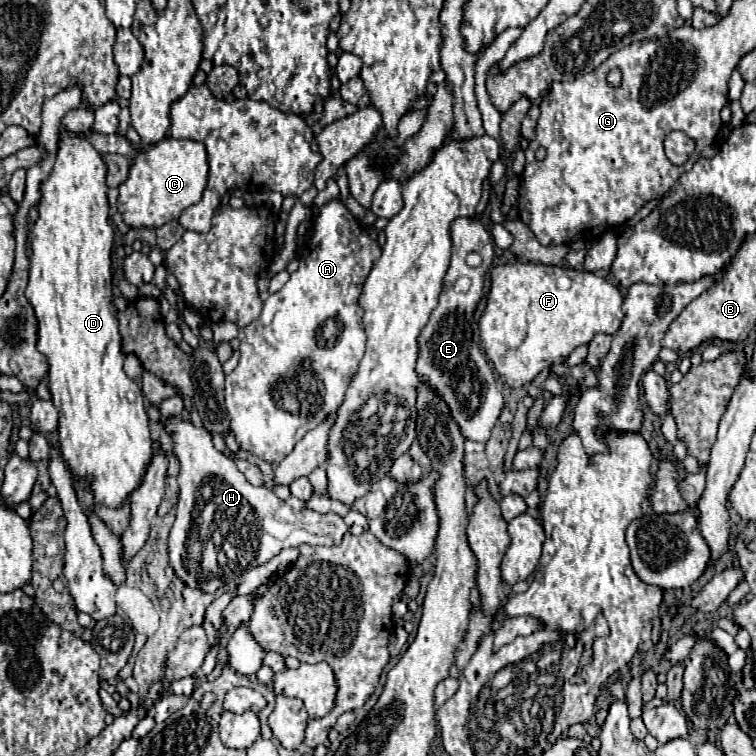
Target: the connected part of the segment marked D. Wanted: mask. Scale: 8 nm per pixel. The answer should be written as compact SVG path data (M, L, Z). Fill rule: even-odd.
M67 130L59 132L59 148L57 148L57 160L55 166L51 170L51 174L47 176L47 180L41 182L39 192L41 192L41 200L37 204L39 210L39 218L33 224L31 230L31 256L29 256L29 286L25 290L25 296L29 298L29 302L35 308L35 316L39 320L39 342L37 348L41 354L47 356L49 360L49 390L51 390L51 402L55 404L55 408L59 410L59 442L61 442L61 454L65 460L65 466L69 468L69 472L73 476L79 478L87 478L93 476L93 482L89 484L89 490L93 492L93 500L95 504L107 506L107 508L121 508L123 502L131 496L131 492L135 488L139 488L145 470L153 458L153 450L151 450L151 434L149 434L149 416L145 412L145 404L143 404L143 394L141 394L141 386L131 380L125 372L123 372L123 358L125 354L119 348L119 330L117 330L117 308L113 306L113 292L111 292L111 246L114 245L115 230L109 220L109 202L107 202L107 184L105 184L105 176L107 176L107 166L103 162L103 156L95 150L95 146L83 136L83 134L73 134Z

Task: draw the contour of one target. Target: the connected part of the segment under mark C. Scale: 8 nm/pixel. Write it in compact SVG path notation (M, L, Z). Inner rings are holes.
M165 138L151 148L143 148L129 168L129 176L119 184L117 210L131 228L159 228L177 220L181 212L201 200L207 184L207 152L201 142Z

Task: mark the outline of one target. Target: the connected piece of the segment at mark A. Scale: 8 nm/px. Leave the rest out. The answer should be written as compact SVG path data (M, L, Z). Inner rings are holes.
M331 200L315 216L313 236L301 246L299 270L289 282L265 300L261 316L239 330L239 366L225 380L225 406L231 416L231 434L241 450L257 458L279 464L295 444L329 414L337 412L355 368L365 352L363 328L359 328L359 288L367 272L379 260L379 244L351 216L341 200Z

